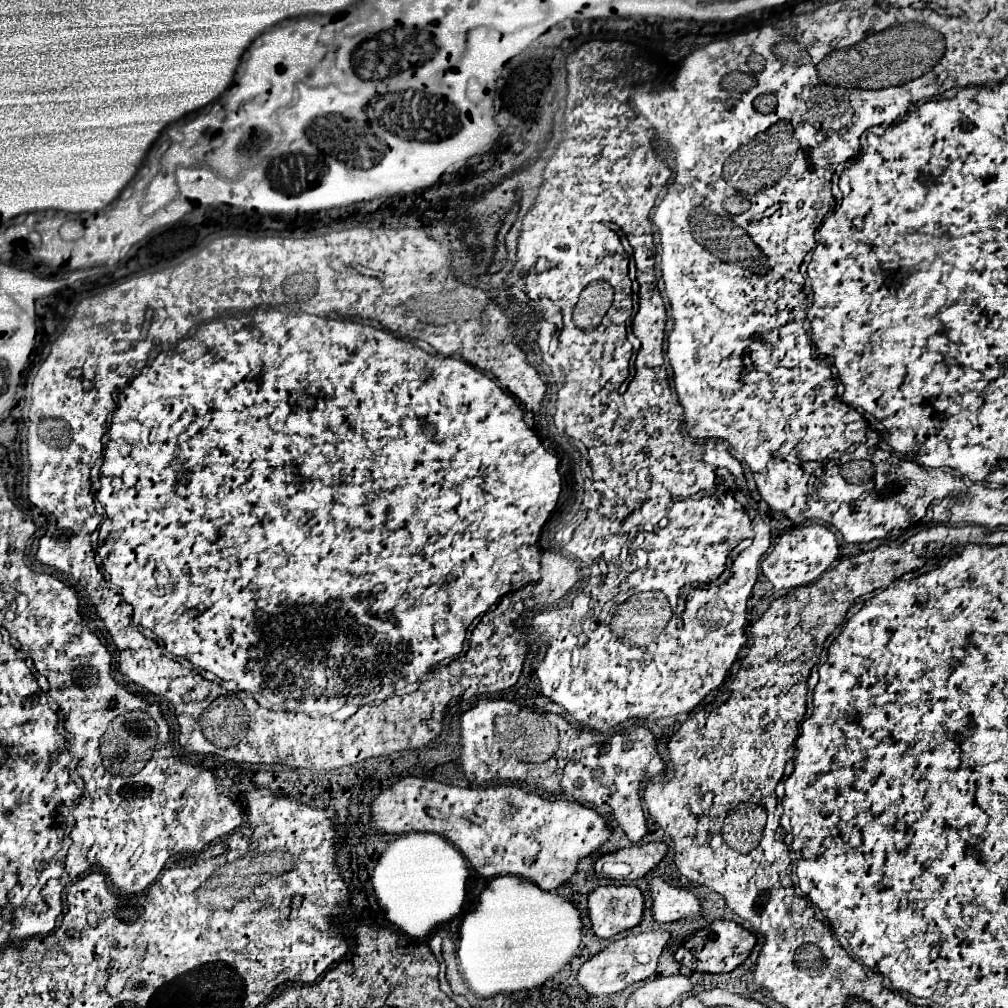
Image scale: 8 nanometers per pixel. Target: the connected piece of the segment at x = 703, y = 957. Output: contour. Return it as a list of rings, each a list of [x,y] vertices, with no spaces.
[[[717,920],[713,922],[709,928],[703,930],[705,934],[705,948],[701,952],[697,950],[685,950],[683,946],[675,952],[675,960],[681,962],[683,966],[695,970],[695,972],[709,972],[709,974],[721,974],[721,972],[731,972],[735,970],[739,964],[745,962],[745,958],[751,954],[757,938],[741,928],[735,922],[725,922],[725,920]]]

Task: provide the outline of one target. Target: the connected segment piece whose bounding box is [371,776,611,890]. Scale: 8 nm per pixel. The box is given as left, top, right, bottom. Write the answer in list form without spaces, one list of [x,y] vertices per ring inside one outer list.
[[[409,776],[383,790],[373,800],[371,810],[371,826],[377,830],[387,834],[439,834],[467,858],[479,876],[517,874],[545,890],[565,884],[577,872],[577,864],[597,854],[611,836],[607,822],[595,810],[577,802],[549,802],[517,786],[459,788]]]

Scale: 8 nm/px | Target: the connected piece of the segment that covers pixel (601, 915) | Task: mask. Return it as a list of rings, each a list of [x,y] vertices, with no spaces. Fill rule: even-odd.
[[[601,886],[589,894],[589,916],[599,938],[613,938],[641,924],[645,898],[635,886]]]

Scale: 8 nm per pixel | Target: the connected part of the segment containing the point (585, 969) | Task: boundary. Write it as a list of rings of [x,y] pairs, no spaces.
[[[663,930],[645,932],[645,934],[631,932],[629,936],[611,942],[611,946],[607,946],[603,952],[599,952],[591,960],[587,960],[581,966],[577,980],[591,994],[617,994],[617,992],[625,990],[627,986],[649,978],[655,972],[657,960],[661,956],[663,948],[667,946],[667,942],[669,942],[669,932],[663,932]]]

